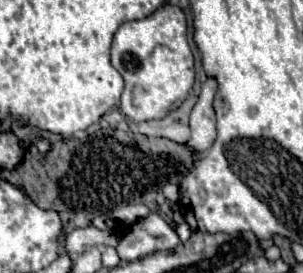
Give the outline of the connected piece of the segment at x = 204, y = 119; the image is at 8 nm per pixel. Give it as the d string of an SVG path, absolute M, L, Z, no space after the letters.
M208 76L202 82L202 92L190 114L192 136L188 140L188 146L194 148L196 154L204 154L216 138L216 116L214 116L214 108L212 108L216 88L218 88L218 82Z

